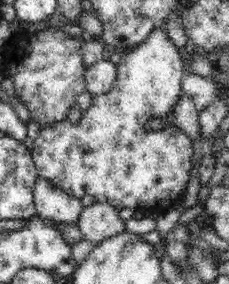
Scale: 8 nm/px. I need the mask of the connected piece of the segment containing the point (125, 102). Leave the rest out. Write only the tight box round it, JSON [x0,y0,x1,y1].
[31,30,192,210]

